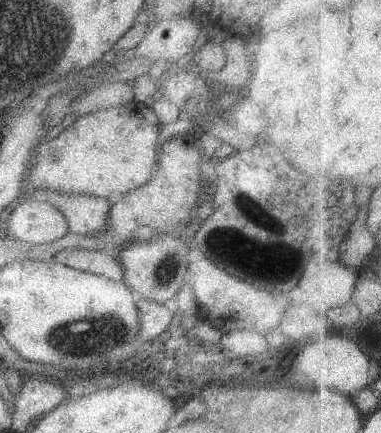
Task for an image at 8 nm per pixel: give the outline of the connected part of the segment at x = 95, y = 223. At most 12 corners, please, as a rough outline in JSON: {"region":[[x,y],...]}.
{"region":[[31,190],[54,206],[70,233],[90,236],[108,226],[111,199]]}

